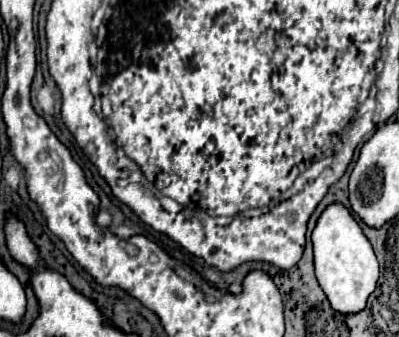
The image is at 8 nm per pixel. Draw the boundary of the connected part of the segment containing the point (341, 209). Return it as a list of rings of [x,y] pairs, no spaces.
[[[332,202],[324,208],[312,232],[312,244],[316,278],[322,290],[326,292],[332,308],[340,314],[354,314],[362,310],[366,306],[368,296],[376,288],[376,274],[380,274],[380,270],[372,244],[368,242],[360,224],[344,204]]]

